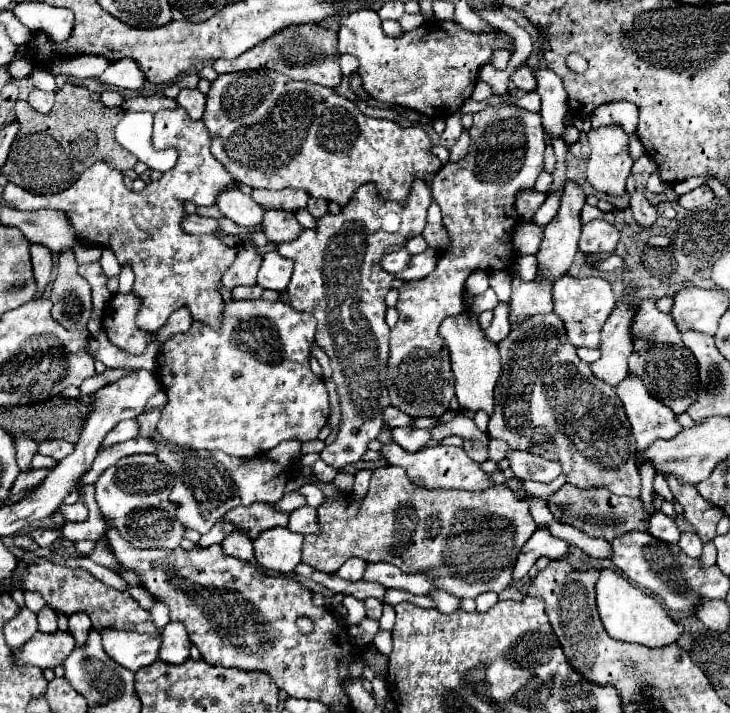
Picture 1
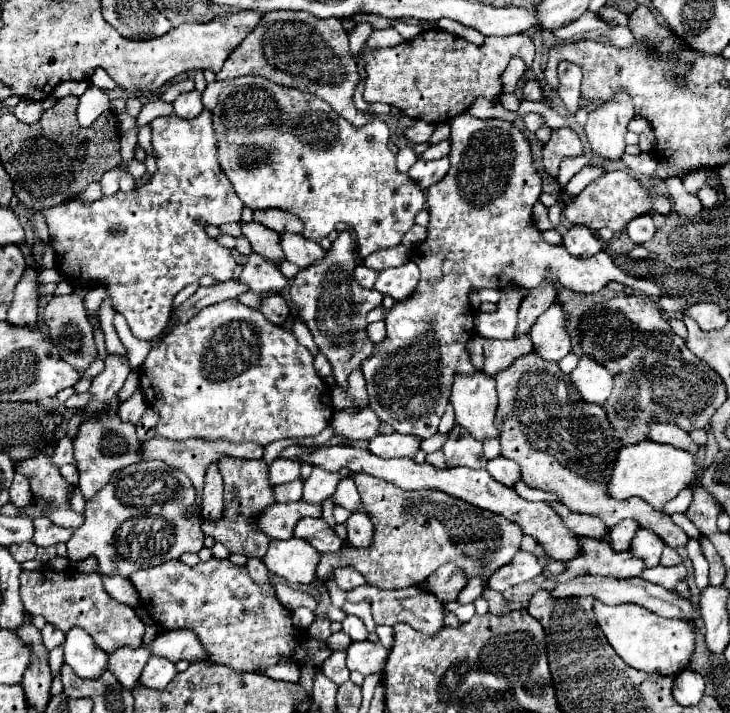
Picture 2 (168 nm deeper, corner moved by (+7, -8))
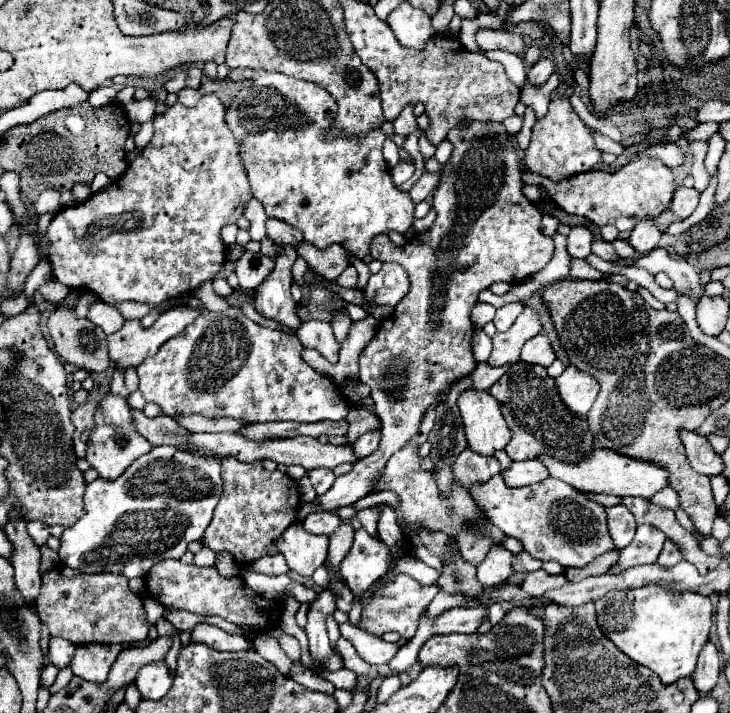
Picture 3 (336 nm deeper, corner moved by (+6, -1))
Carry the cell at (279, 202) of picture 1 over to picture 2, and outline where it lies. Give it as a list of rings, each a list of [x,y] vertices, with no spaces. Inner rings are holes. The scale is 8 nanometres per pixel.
[[[268,209],[268,211],[254,211],[254,221],[276,231],[276,233],[302,233],[304,225],[298,217],[294,217],[288,211]]]

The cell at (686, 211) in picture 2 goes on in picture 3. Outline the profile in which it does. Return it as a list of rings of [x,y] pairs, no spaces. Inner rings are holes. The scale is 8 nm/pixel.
[[[677,186],[675,194],[673,194],[673,200],[671,200],[671,208],[683,220],[697,208],[697,202],[699,202],[699,192],[695,188]]]

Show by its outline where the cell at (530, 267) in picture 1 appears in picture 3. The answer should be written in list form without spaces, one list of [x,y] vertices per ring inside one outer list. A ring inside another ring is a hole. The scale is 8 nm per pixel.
[[[505,304],[497,310],[493,324],[497,326],[497,332],[505,332],[507,328],[511,328],[511,324],[517,320],[517,316],[521,314],[523,304]]]

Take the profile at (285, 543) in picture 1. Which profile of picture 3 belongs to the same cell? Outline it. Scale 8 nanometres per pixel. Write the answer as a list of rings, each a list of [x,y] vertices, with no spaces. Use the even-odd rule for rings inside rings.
[[[293,522],[277,540],[277,548],[285,556],[289,570],[307,578],[325,562],[327,546],[327,536],[307,534],[299,522]]]

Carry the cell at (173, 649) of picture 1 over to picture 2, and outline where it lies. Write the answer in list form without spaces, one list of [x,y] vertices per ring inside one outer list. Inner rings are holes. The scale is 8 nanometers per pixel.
[[[152,655],[140,675],[140,685],[150,689],[166,689],[166,685],[176,677],[176,673],[178,671],[172,661],[168,661],[166,657]]]

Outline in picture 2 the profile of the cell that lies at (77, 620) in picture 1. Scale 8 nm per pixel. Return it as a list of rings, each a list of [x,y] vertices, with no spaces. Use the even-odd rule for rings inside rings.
[[[74,627],[66,635],[64,643],[64,661],[74,669],[74,673],[82,679],[98,679],[108,669],[108,655],[90,637],[86,637],[84,629]]]

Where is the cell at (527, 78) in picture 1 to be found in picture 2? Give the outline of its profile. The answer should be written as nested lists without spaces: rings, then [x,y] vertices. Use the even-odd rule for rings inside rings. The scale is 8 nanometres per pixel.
[[[528,81],[522,89],[526,101],[542,101],[542,87],[536,81]]]

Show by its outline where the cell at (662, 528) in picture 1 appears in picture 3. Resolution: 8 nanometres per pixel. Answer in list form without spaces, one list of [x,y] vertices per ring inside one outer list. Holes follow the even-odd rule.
[[[639,526],[635,538],[627,548],[621,550],[621,556],[617,564],[609,570],[609,574],[619,574],[631,566],[653,564],[663,548],[663,542],[665,542],[665,534],[661,530],[657,530],[655,526]]]

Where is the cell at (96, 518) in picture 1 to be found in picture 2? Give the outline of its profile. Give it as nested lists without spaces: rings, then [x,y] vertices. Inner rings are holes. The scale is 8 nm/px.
[[[108,355],[106,369],[92,381],[92,387],[88,389],[92,393],[90,405],[86,405],[84,409],[88,419],[80,425],[74,439],[74,457],[76,457],[74,461],[80,473],[78,487],[86,499],[94,497],[96,491],[100,491],[106,485],[106,481],[110,481],[114,471],[142,461],[142,457],[138,457],[138,445],[142,445],[142,441],[136,437],[136,425],[126,423],[118,417],[120,407],[118,391],[122,389],[130,371],[132,369],[128,365],[128,359]]]

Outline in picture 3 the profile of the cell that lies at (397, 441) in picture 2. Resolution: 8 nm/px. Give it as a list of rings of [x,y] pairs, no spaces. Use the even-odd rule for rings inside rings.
[[[379,430],[367,432],[367,434],[363,434],[363,436],[357,438],[357,442],[355,442],[355,452],[357,452],[361,458],[365,458],[365,456],[373,454],[373,452],[379,448],[379,442],[381,442],[381,432],[379,432]]]

